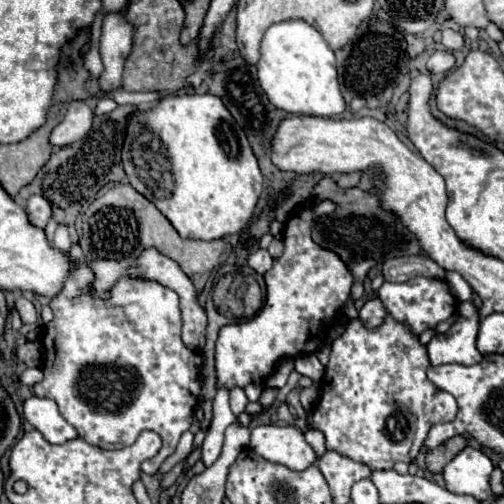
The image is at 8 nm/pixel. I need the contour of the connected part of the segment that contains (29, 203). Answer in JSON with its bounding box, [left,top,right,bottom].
[25,195,51,227]

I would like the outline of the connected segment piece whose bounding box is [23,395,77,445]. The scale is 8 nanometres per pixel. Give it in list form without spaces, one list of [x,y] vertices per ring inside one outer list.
[[[35,395],[29,397],[23,403],[23,417],[53,445],[61,445],[77,437],[75,427],[63,419],[57,403],[51,399],[41,399]]]

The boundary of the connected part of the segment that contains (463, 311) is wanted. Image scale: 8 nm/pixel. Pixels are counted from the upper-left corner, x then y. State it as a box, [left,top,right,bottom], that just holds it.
[429,303,483,365]

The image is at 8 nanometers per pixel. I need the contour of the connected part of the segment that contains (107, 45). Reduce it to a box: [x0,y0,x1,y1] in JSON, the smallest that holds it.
[99,13,133,93]

